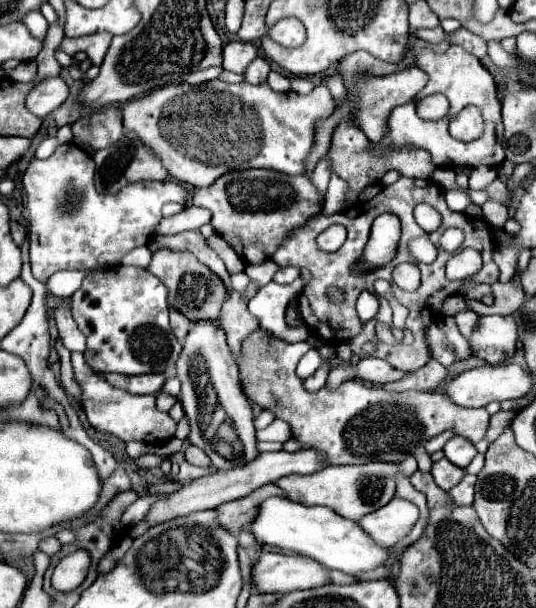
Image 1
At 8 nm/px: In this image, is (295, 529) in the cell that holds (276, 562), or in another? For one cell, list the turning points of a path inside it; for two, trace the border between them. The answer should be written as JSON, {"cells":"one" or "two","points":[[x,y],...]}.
{"cells":"two","points":[[271,550],[286,552],[286,554],[304,555],[305,557],[313,558],[315,561],[317,561],[318,564],[324,565],[330,572]]}

